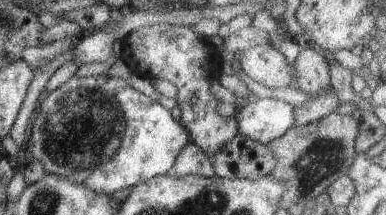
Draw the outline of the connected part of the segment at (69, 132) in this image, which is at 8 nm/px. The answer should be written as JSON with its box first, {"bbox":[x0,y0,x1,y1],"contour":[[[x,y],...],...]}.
{"bbox":[27,74,191,193],"contour":[[[106,74],[91,77],[73,76],[60,85],[37,106],[27,144],[33,159],[44,163],[46,174],[56,175],[70,183],[80,183],[96,193],[113,193],[135,187],[155,176],[166,176],[176,163],[180,151],[191,142],[188,131],[163,107],[129,86],[128,79]]]}

